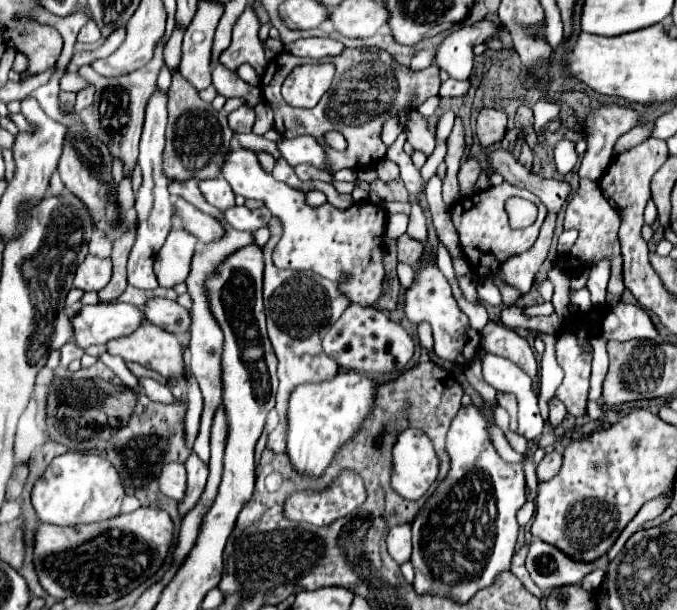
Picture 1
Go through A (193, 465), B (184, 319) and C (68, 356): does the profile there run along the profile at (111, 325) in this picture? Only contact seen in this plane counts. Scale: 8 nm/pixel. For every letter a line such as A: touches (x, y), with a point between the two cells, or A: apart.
A: apart
B: touches (144, 314)
C: touches (77, 345)

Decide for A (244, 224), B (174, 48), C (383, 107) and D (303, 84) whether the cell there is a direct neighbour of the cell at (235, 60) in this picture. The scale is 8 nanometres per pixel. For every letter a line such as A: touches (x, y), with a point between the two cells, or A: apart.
A: apart
B: apart
C: touches (265, 69)
D: apart

